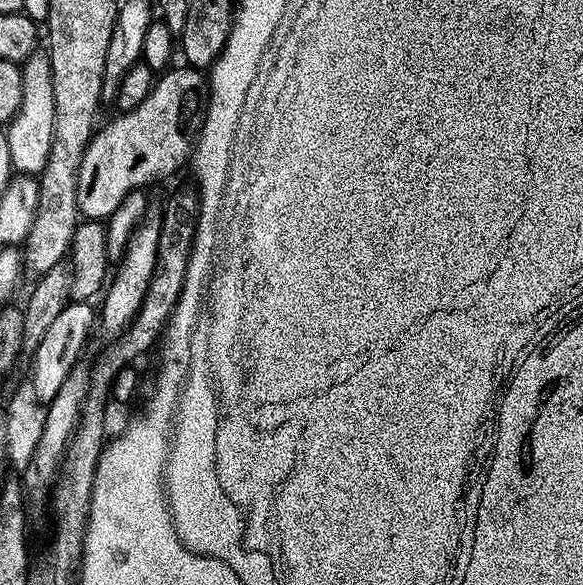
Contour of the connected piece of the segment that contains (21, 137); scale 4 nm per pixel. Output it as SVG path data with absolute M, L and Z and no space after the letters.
M45 51L34 52L21 65L23 70L22 106L9 121L7 149L10 150L13 169L23 175L39 175L49 158L54 130L54 86L52 67Z

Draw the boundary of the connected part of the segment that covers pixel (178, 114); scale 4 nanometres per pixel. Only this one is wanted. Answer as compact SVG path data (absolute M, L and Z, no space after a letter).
M179 67L161 73L153 83L150 94L134 110L119 113L110 124L103 125L93 135L78 172L78 206L85 219L108 219L129 193L145 189L146 185L162 180L187 165L192 154L192 135L199 131L207 108L209 83L199 69Z

